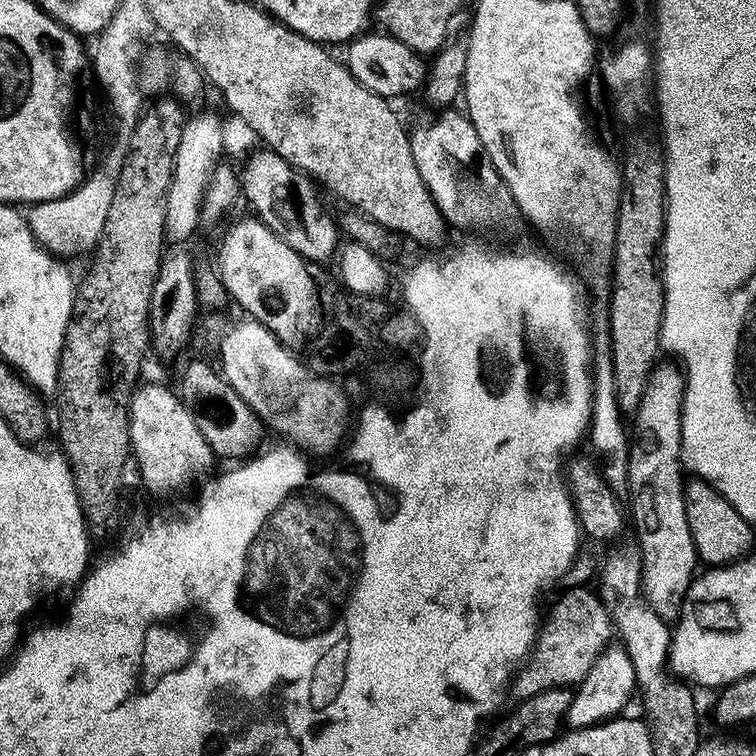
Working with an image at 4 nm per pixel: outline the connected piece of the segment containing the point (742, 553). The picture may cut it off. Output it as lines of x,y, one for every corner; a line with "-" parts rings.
699,478
689,479
684,485
684,502
686,504
686,522
690,522
690,538
694,538
696,555
703,563
705,560
705,565
725,566
734,564
737,560
743,560
749,552
753,551
753,525
748,524
746,518
742,518
742,514
738,514
738,510
734,510
734,506
730,506
730,502
712,484

